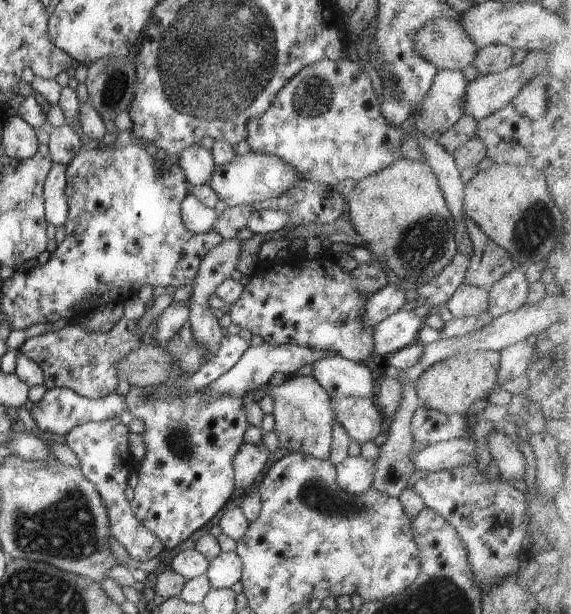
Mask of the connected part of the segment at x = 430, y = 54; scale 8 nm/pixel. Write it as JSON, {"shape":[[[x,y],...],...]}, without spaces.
{"shape":[[[452,16],[428,20],[413,33],[414,49],[438,70],[461,71],[472,64],[478,46]]]}

